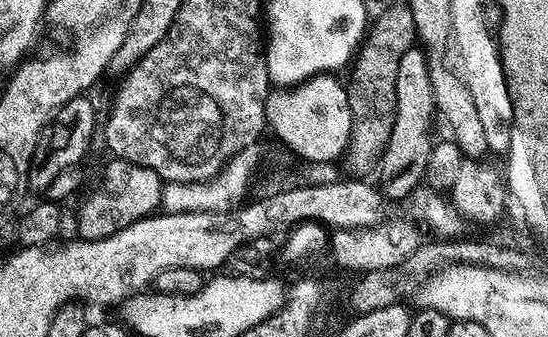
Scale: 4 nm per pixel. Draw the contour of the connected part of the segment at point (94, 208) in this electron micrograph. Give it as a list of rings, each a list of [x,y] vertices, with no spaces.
[[[113,158],[101,174],[97,191],[85,202],[85,215],[77,222],[77,230],[86,242],[110,238],[140,218],[148,218],[161,206],[163,180],[151,168],[143,168],[122,158]]]

